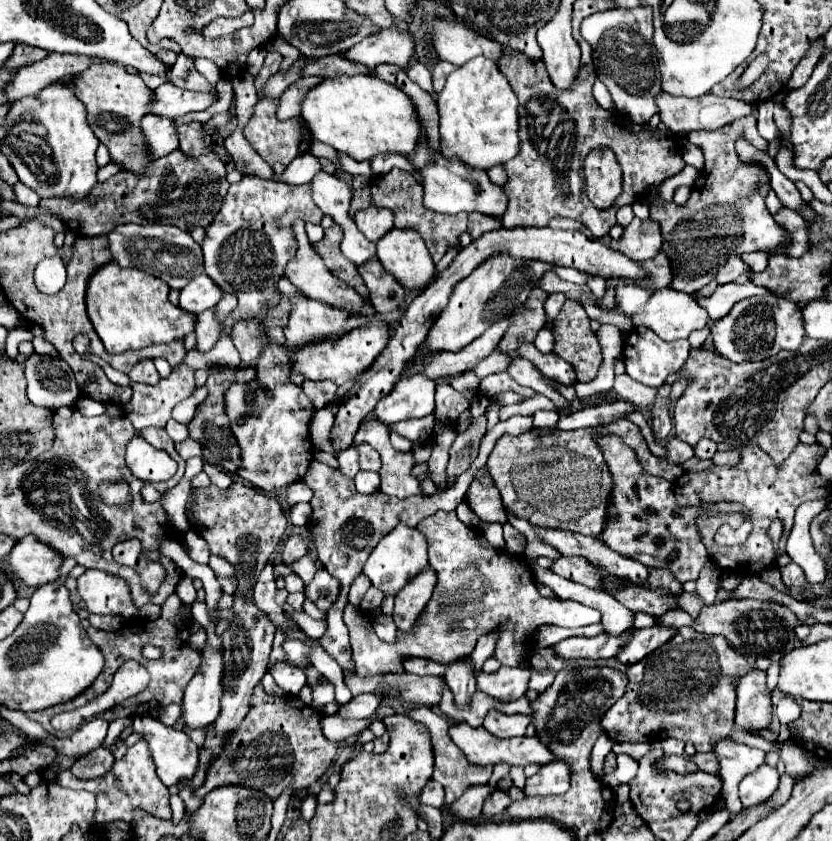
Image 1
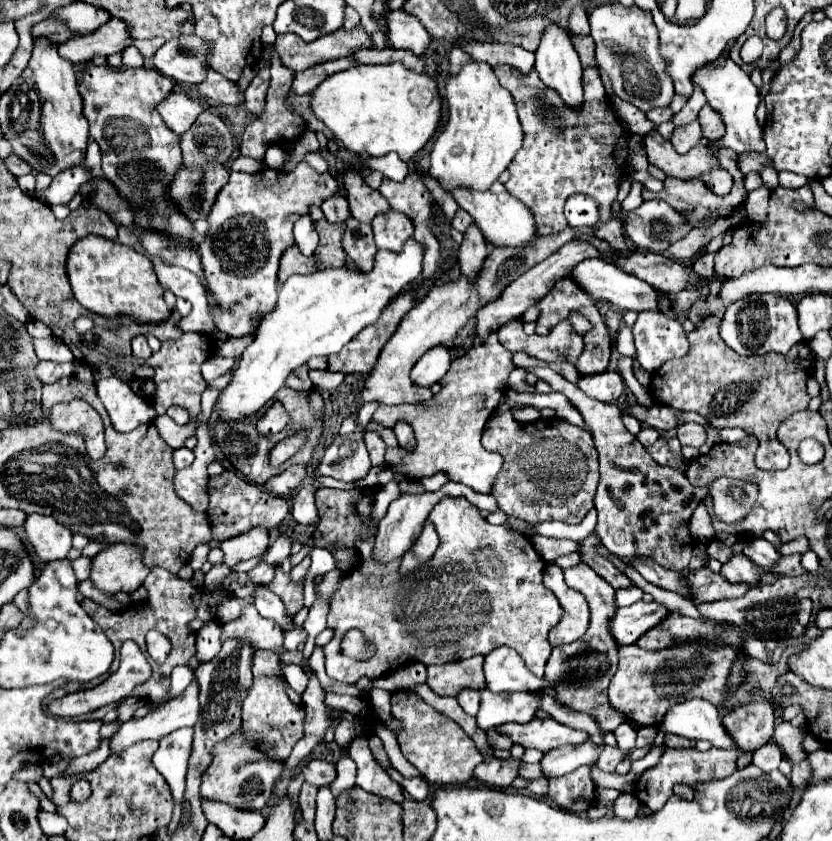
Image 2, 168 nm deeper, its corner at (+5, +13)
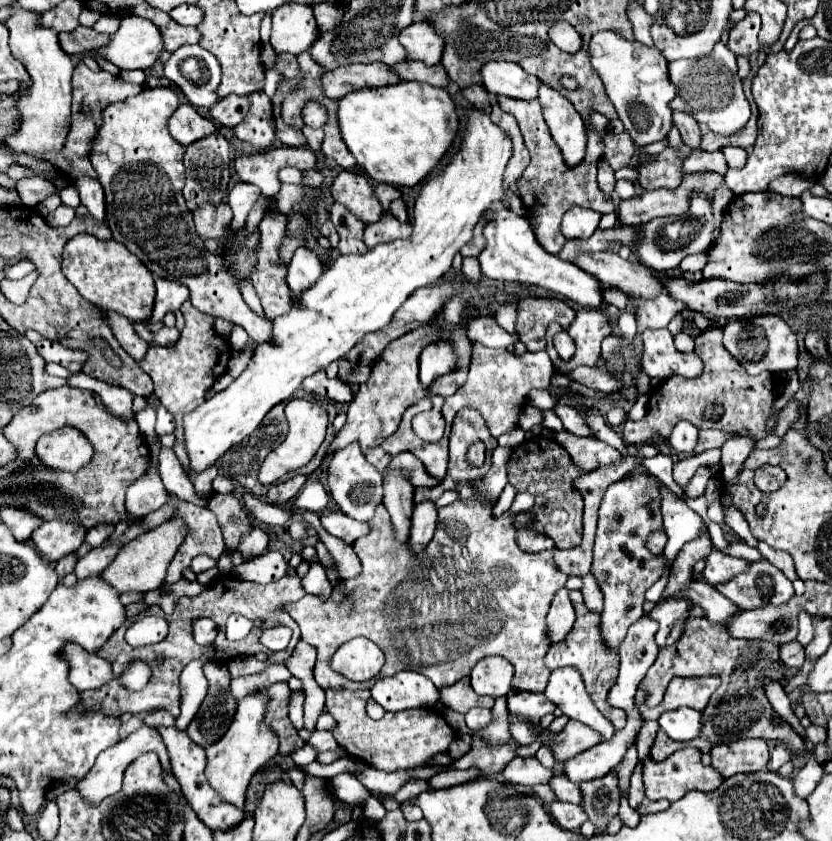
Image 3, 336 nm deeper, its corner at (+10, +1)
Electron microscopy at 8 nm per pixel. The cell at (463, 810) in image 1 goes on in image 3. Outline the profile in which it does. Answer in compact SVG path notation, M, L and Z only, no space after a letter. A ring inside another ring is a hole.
M535 756L533 758L515 758L509 762L503 772L505 782L515 786L535 786L535 784L547 784L553 778L553 770L545 768Z

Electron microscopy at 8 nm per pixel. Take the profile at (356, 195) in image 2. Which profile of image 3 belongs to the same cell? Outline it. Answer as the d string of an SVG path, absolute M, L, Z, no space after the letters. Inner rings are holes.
M343 170L335 178L335 182L331 186L331 194L337 202L343 202L365 224L377 222L383 214L381 202L375 196L373 186L369 184L369 178L363 172Z

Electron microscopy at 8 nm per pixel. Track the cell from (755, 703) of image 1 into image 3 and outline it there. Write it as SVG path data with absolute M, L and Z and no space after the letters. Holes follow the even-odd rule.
M737 740L729 744L717 744L711 750L711 766L719 770L723 778L735 774L749 774L767 768L769 746L765 740Z

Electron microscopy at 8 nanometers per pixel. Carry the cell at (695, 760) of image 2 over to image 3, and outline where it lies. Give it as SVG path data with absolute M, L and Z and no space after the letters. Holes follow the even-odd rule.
M683 748L671 754L665 762L655 762L651 758L643 760L643 784L645 784L645 796L651 800L669 800L675 802L687 794L687 790L703 790L711 792L717 790L723 782L723 776L711 768L701 764L701 752L697 748Z

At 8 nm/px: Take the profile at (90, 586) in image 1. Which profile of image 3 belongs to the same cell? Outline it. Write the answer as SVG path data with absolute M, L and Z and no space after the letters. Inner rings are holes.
M169 520L165 524L161 524L159 528L139 536L137 540L125 544L121 548L121 552L117 554L117 558L103 570L103 580L109 582L117 592L129 592L129 590L137 590L137 592L149 592L159 588L165 582L165 574L167 568L175 556L175 552L179 550L179 546L183 544L183 538L187 536L187 526L185 522Z

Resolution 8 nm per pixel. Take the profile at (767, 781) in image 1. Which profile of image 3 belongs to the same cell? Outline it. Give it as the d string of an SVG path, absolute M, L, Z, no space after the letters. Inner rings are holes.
M777 744L775 748L773 748L773 752L771 752L771 770L779 770L787 760L791 760L793 758L793 754L787 750L787 746L785 744Z

